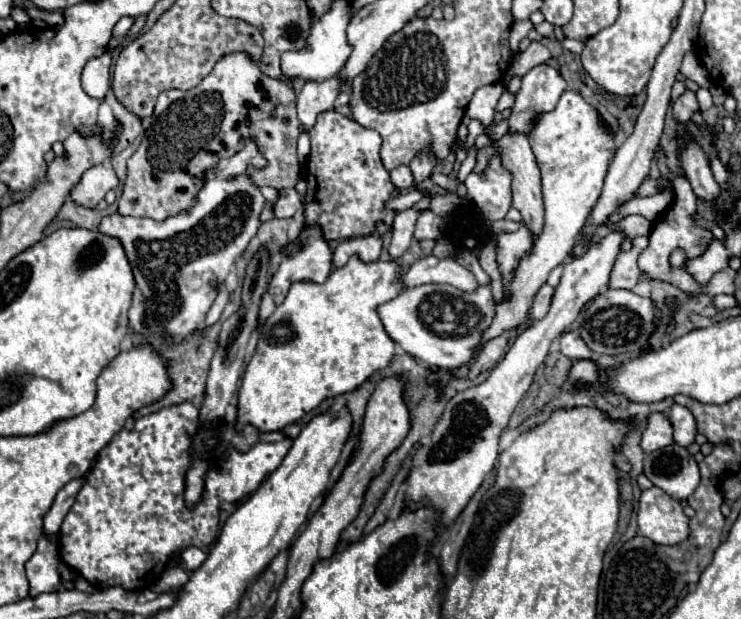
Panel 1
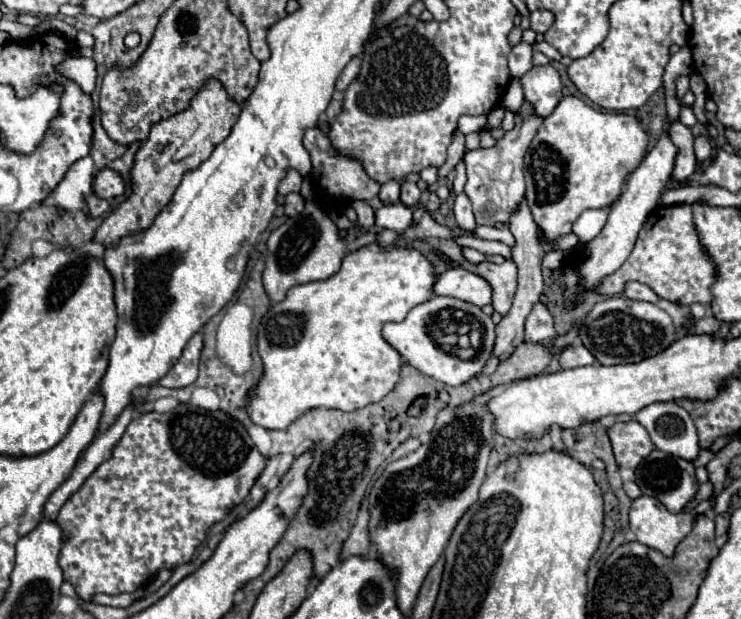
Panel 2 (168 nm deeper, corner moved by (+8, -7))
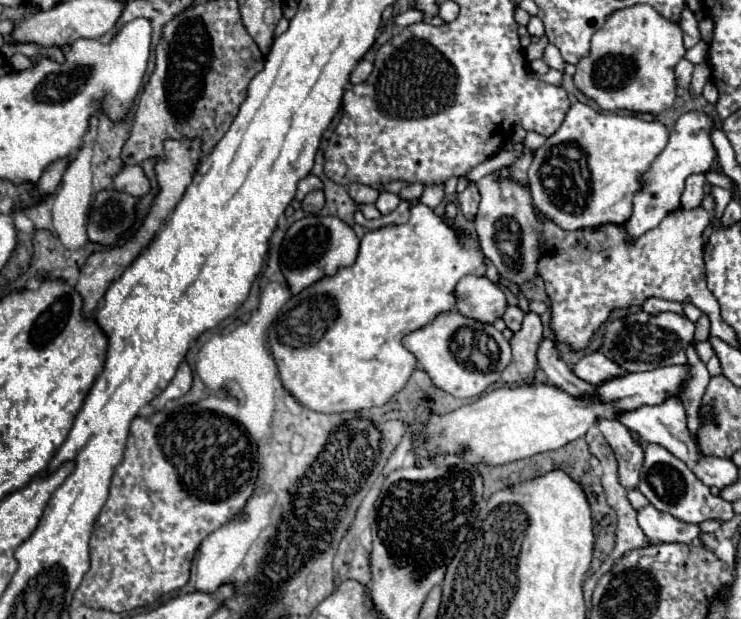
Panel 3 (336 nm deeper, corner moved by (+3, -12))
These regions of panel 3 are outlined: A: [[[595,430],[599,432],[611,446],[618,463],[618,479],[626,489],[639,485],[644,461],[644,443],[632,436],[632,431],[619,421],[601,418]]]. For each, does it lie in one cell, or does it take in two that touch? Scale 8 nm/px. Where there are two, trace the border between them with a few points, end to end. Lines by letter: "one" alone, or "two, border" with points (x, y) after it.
A: one

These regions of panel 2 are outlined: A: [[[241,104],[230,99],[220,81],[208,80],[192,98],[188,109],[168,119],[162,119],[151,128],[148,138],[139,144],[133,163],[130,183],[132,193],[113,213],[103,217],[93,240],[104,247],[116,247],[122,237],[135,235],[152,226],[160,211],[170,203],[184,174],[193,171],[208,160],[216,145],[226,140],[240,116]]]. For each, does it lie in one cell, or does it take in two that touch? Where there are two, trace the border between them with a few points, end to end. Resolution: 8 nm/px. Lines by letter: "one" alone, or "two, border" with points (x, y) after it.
A: one

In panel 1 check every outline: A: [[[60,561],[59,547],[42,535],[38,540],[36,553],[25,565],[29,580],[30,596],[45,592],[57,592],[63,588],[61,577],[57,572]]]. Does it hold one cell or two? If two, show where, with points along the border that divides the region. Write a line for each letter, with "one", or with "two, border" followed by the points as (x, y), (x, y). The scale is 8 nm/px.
A: one

